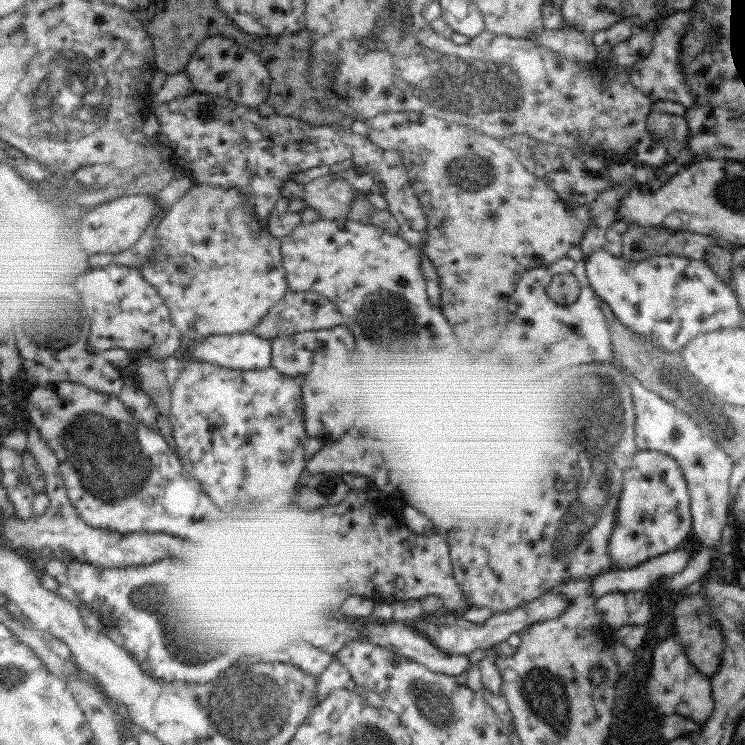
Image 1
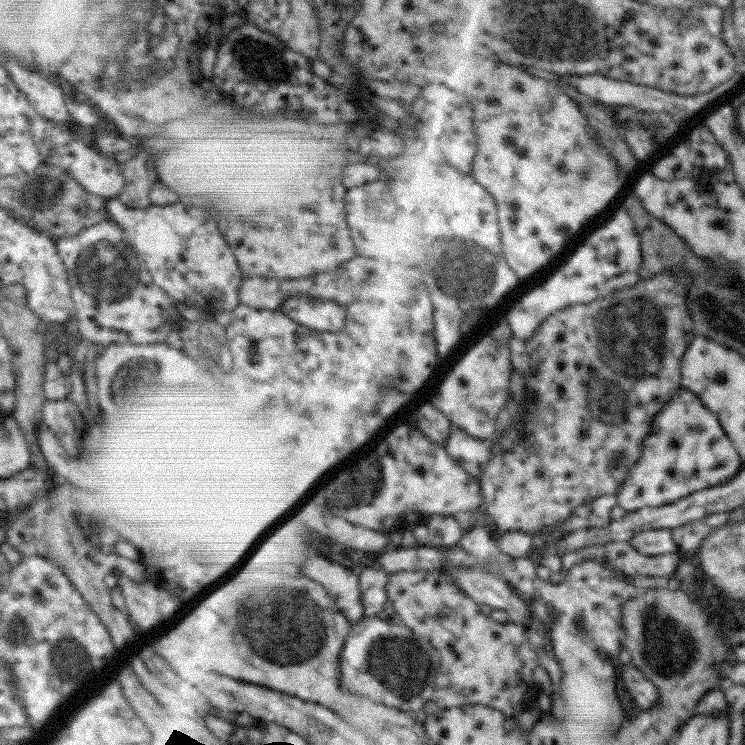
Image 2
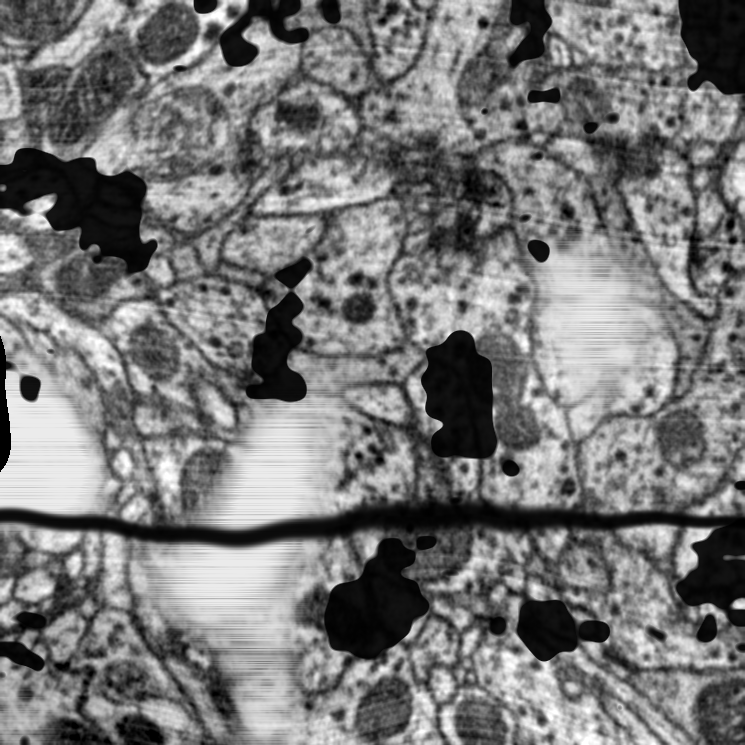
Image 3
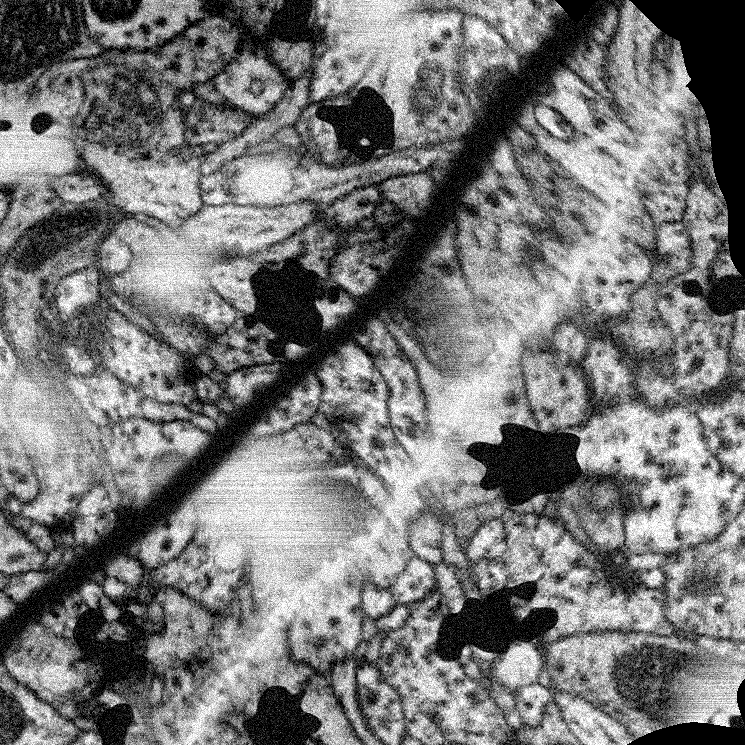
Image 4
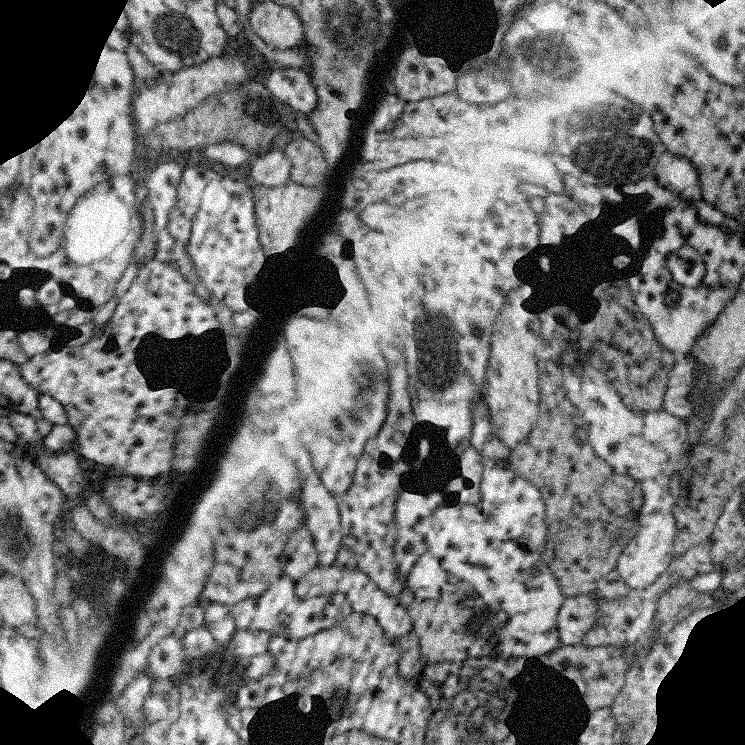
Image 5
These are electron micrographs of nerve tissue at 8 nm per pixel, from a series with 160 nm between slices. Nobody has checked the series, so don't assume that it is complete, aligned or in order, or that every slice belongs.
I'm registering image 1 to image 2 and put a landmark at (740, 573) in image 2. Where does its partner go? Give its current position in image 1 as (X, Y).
(702, 637)

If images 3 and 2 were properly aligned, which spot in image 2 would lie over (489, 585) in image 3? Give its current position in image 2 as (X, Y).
(410, 526)

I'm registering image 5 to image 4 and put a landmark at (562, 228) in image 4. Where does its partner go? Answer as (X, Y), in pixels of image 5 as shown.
(601, 364)

